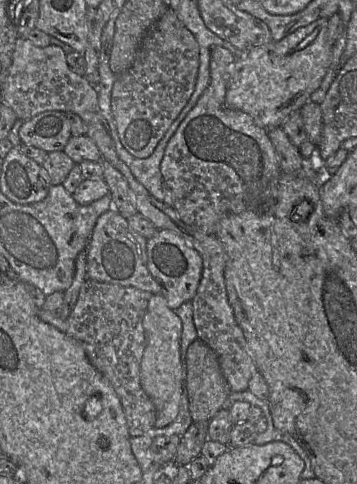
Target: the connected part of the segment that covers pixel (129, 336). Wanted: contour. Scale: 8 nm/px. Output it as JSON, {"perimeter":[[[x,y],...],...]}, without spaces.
{"perimeter":[[[87,279],[67,319],[66,334],[83,347],[91,364],[110,382],[120,398],[131,437],[155,427],[156,409],[140,385],[140,362],[145,348],[143,317],[153,294],[133,287]]]}

